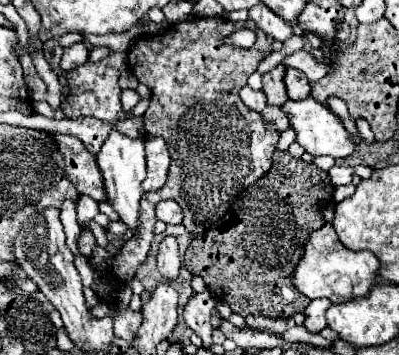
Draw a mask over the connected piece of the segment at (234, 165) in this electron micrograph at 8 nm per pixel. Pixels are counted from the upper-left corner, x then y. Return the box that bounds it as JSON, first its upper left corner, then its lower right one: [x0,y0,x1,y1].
[112,16,278,286]

